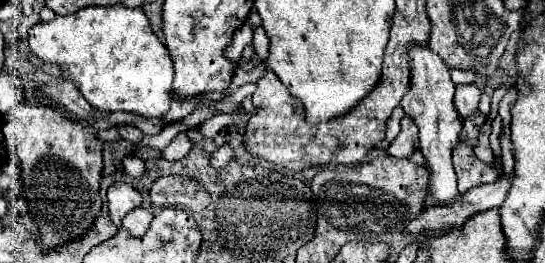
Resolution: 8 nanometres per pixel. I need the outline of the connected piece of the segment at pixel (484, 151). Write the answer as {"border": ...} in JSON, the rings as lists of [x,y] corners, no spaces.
{"border":[[[484,125],[482,131],[480,131],[480,137],[478,137],[480,143],[478,143],[478,147],[474,149],[474,153],[476,153],[476,157],[478,157],[480,161],[492,165],[492,163],[494,163],[494,153],[492,153],[492,149],[490,149],[488,137],[490,137],[490,125]]]}

